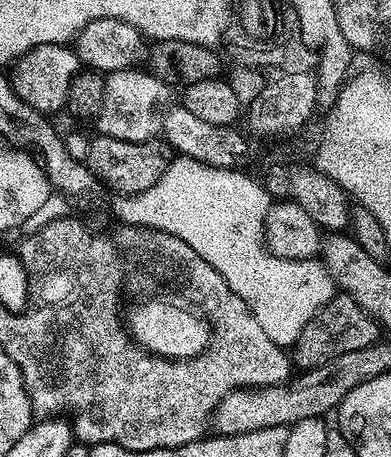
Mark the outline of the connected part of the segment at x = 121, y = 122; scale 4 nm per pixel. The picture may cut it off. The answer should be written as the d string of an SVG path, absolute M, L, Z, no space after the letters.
M145 69L108 72L105 75L103 109L95 120L95 126L98 127L96 130L119 141L148 143L156 140L161 135L165 114L174 102L173 91L170 84Z

